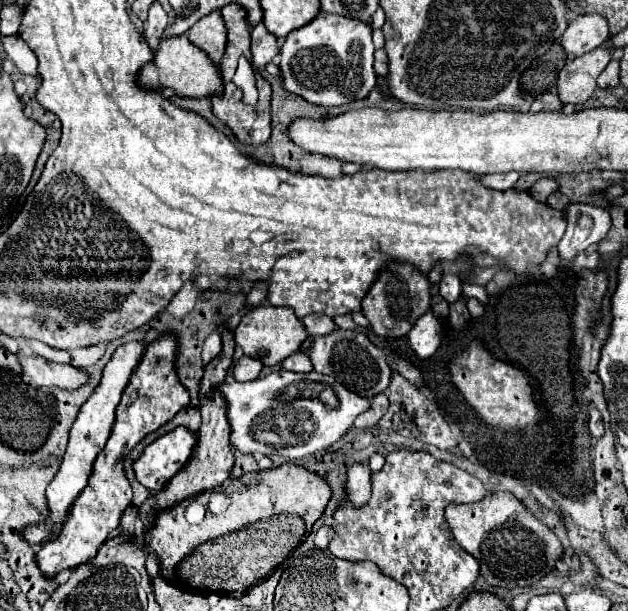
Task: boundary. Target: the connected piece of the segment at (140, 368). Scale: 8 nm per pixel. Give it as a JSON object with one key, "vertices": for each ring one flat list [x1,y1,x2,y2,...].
{"vertices":[[163,335,157,339,149,349,145,351,141,363,137,365,135,373,129,379,127,389,123,391,121,403,117,405,117,419,111,429,111,437,97,455,93,465,93,475,89,475,87,487,81,491,77,501,73,503,73,509,69,513,67,523,63,525,59,537,43,543,43,547,37,551,37,567,45,577,55,577,57,573,65,569,79,567,83,563,89,563,99,547,107,541,109,533,115,533,119,527,121,513,131,503,131,487,123,471,123,459,125,455,151,431,159,429,163,423,173,419,173,415,189,405,189,393,179,383,179,377,175,373,175,357,177,353,177,341,173,335]]}

